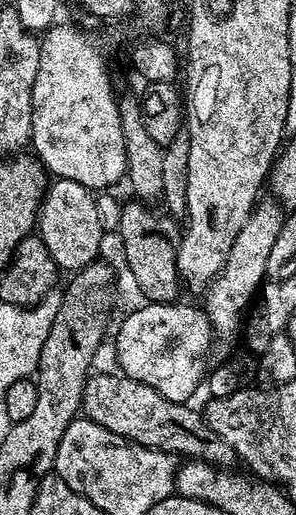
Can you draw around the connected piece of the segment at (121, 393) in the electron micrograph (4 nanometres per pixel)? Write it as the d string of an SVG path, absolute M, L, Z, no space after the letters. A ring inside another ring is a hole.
M118 371L99 372L88 375L87 385L83 387L82 415L94 424L105 426L121 438L137 442L146 448L156 448L158 452L170 452L179 458L203 460L206 464L231 466L236 463L234 450L207 425L207 417L202 411L194 412L190 403L169 402L153 386L137 382Z

